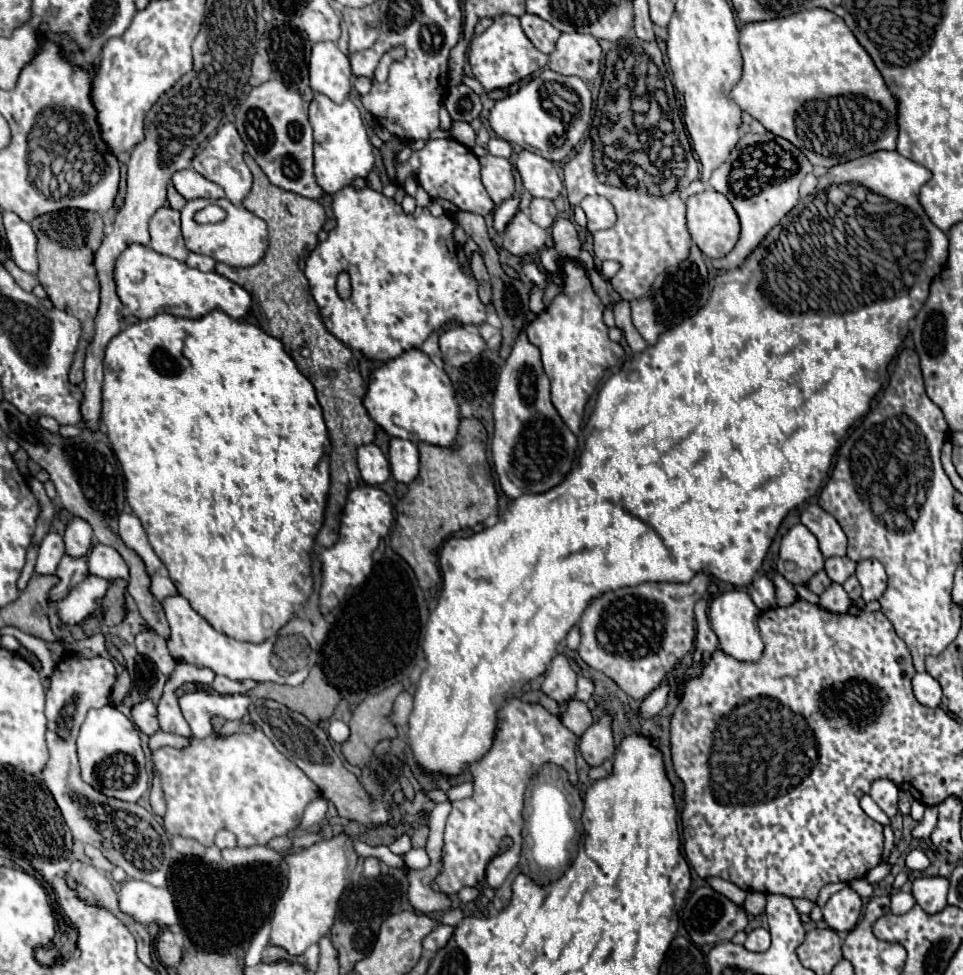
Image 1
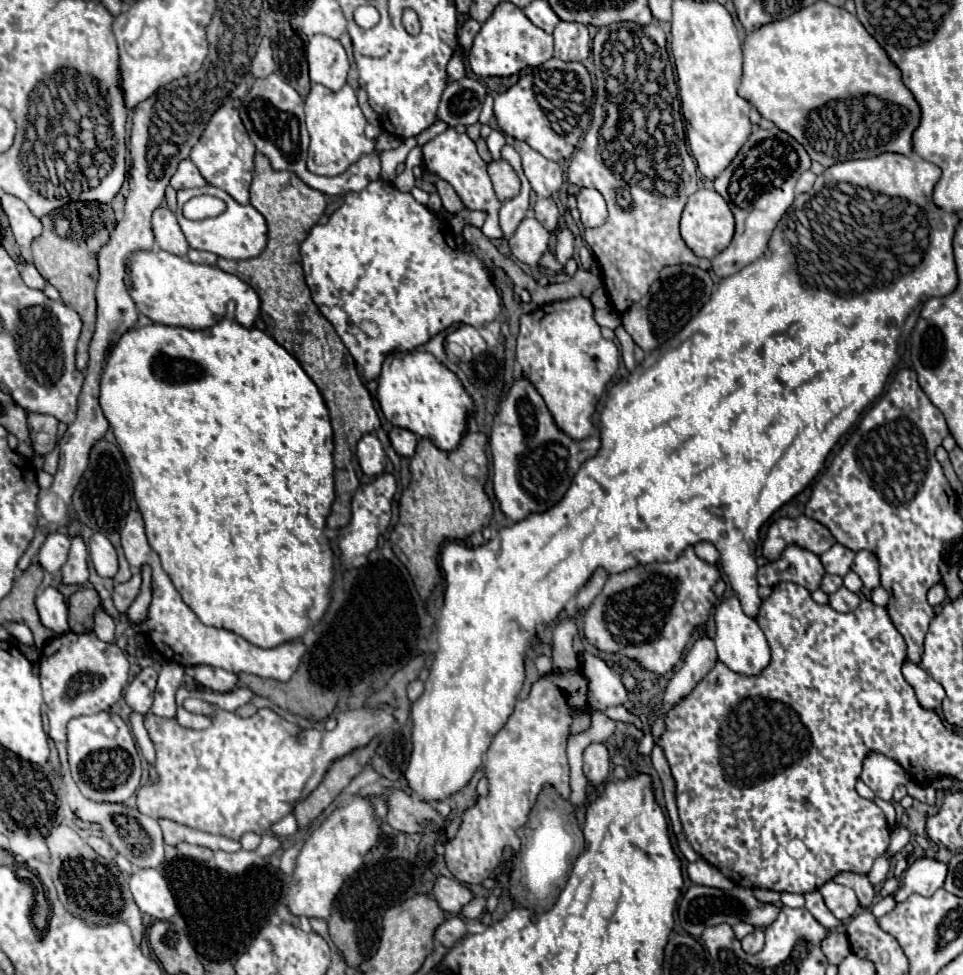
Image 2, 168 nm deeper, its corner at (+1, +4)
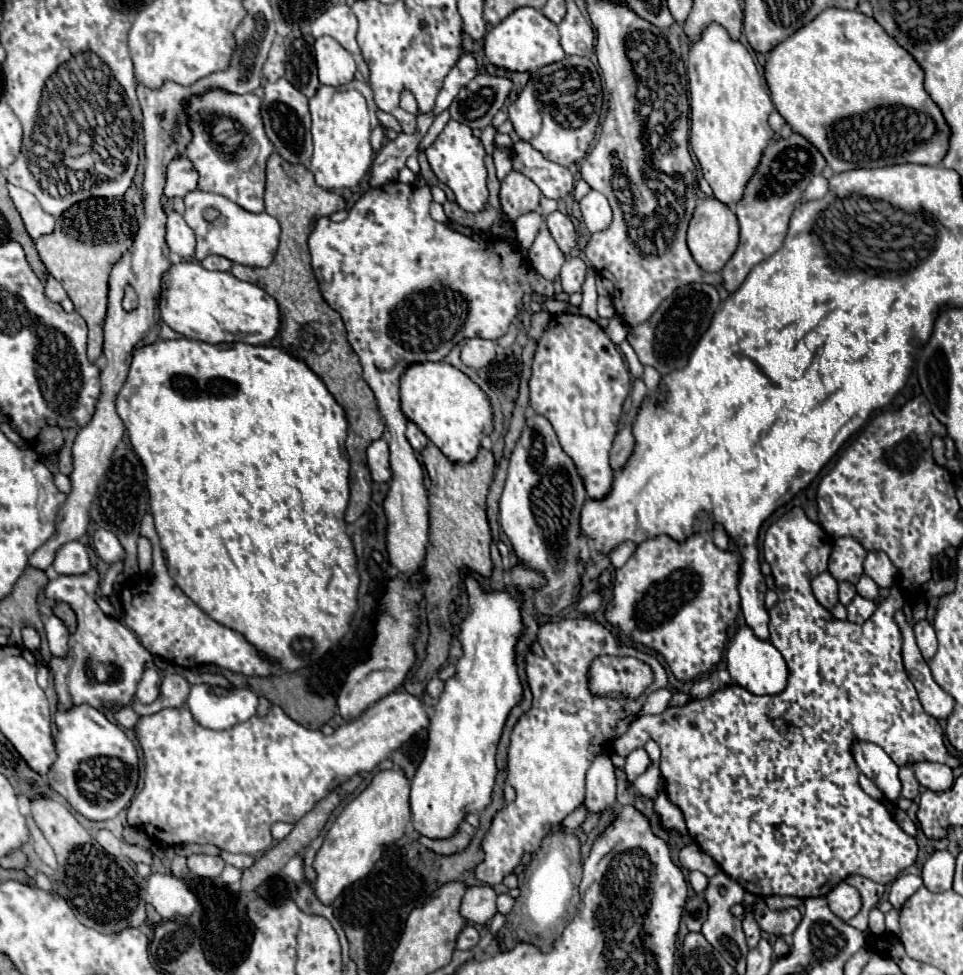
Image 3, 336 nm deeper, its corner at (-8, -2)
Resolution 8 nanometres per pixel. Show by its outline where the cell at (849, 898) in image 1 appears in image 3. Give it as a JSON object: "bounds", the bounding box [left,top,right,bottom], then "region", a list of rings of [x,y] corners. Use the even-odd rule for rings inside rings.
{"bounds":[829,882,861,920],"region":[[[847,882],[837,884],[829,894],[829,908],[833,914],[837,914],[841,920],[851,920],[859,910],[861,910],[861,894],[857,892],[857,888],[849,886]]]}

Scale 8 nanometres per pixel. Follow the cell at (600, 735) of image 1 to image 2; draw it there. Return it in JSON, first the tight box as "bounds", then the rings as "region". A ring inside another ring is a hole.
{"bounds":[584,744,610,784],"region":[[[590,744],[584,750],[584,774],[590,784],[604,784],[610,772],[608,748],[604,744]]]}

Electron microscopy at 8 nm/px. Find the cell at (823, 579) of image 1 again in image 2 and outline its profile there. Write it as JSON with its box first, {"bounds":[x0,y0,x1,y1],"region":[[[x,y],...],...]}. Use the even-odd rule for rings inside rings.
{"bounds":[820,574,842,594],"region":[[[824,574],[822,584],[820,584],[820,590],[822,590],[822,592],[826,592],[826,594],[832,594],[832,592],[836,592],[840,586],[842,586],[842,578],[840,578],[840,576]]]}

